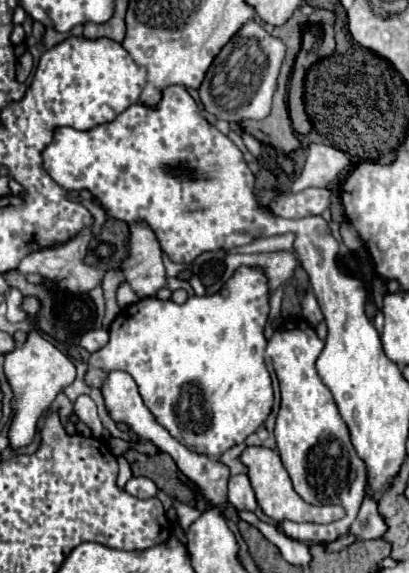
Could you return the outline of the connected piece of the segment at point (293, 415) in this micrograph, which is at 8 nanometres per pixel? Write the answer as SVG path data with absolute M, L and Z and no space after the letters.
M302 318L284 322L284 326L272 334L266 346L266 356L272 358L282 392L274 438L278 444L278 454L292 478L294 490L310 504L340 504L346 508L346 516L332 524L294 524L288 520L280 522L286 536L308 542L336 540L338 536L346 534L366 496L364 464L362 460L358 460L358 454L350 444L348 428L338 414L334 398L318 378L314 366L322 348L324 340L320 340L316 330Z

